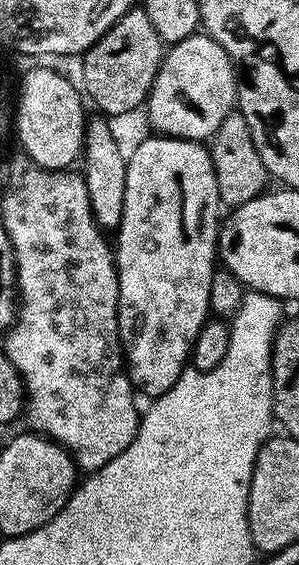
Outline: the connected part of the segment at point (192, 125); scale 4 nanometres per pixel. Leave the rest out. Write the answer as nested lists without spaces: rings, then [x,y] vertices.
[[[202,31],[170,46],[145,102],[147,121],[156,134],[206,142],[215,136],[221,119],[237,105],[237,66],[213,38]]]

